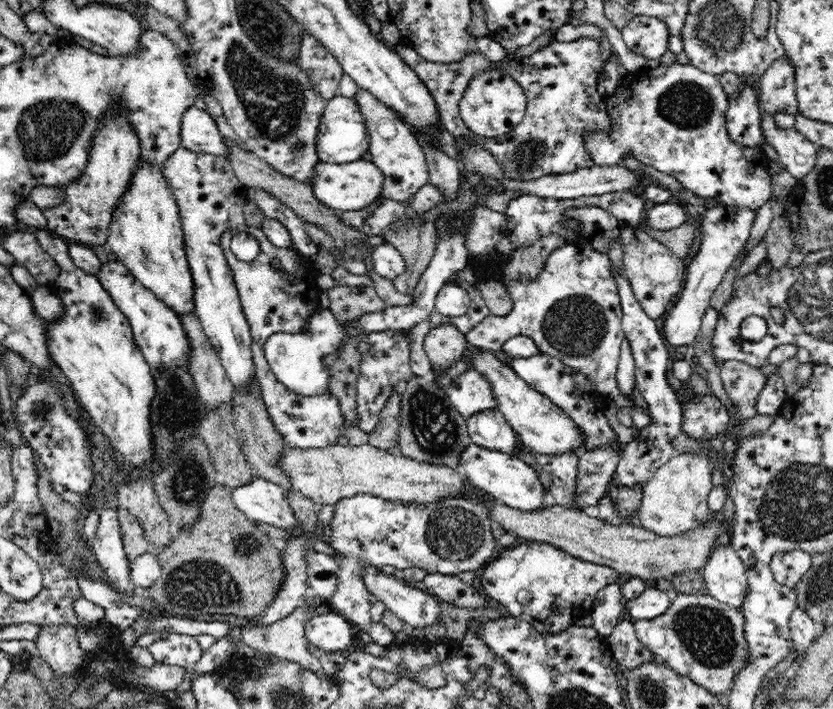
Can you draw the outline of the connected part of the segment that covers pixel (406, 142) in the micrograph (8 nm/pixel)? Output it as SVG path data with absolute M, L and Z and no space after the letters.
M359 89L352 98L357 103L361 116L364 118L369 145L368 158L376 164L384 175L382 194L376 202L360 211L339 211L338 217L342 223L354 229L360 229L366 215L369 215L377 204L384 199L392 199L396 202L406 203L412 200L415 192L429 183L428 165L425 152L420 146L419 140L413 134L412 128L400 119L387 104L380 102L372 93Z

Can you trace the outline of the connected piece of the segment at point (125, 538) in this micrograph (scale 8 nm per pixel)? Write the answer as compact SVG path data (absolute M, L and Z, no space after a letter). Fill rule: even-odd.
M119 507L117 510L120 519L121 542L123 543L123 552L129 561L134 560L141 554L151 551L148 539L145 538L141 524L137 522L135 516L129 514L127 510Z

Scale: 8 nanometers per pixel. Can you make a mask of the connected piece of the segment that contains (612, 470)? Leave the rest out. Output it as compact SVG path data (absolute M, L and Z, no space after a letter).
M622 443L608 444L596 450L579 454L578 474L575 480L575 504L581 510L596 506L606 493L609 481L616 473L622 456Z

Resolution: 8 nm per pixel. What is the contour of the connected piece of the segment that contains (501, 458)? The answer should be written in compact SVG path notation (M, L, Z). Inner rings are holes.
M470 443L463 448L459 456L460 471L481 491L493 496L496 501L522 511L535 511L550 503L550 498L544 492L536 472L516 454L508 454Z

